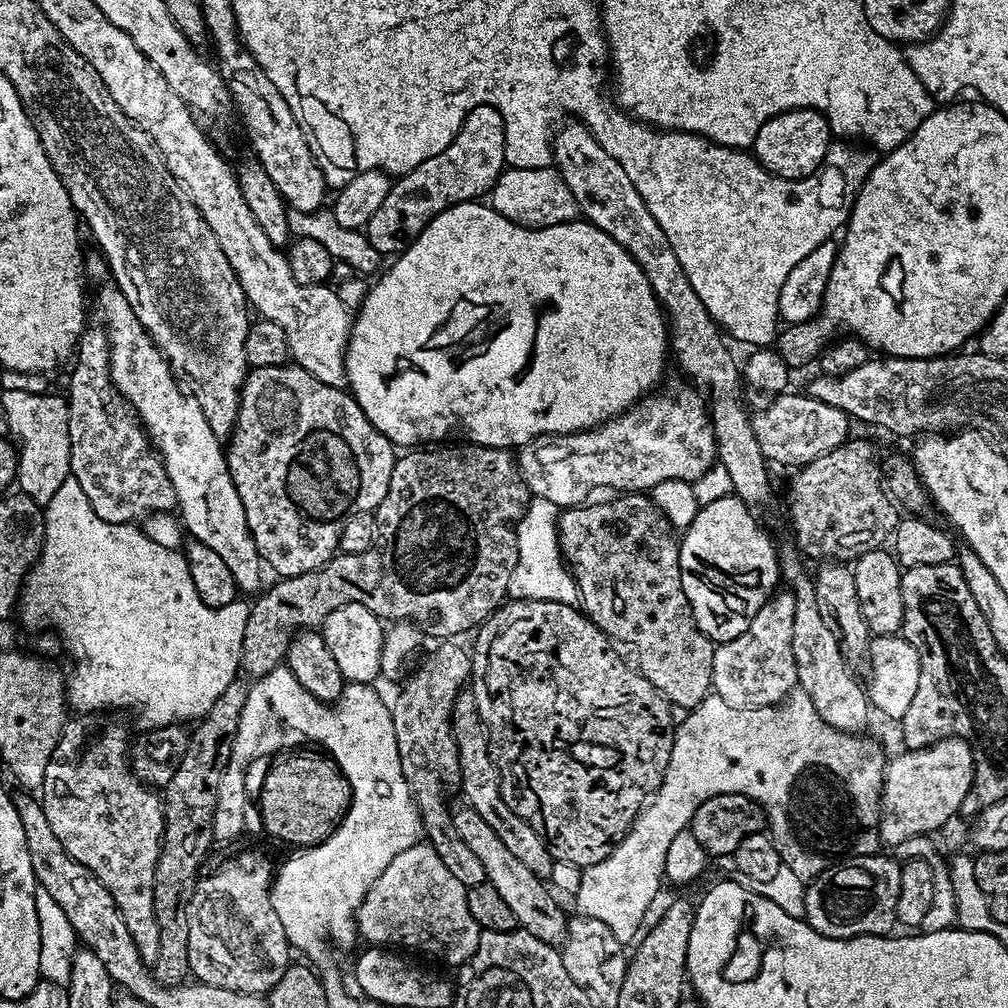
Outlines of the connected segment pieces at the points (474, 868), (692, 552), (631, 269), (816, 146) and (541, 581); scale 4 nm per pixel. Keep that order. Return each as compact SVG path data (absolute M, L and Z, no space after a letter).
M437 643L435 645L437 648L425 658L424 665L405 682L404 689L397 694L396 701L391 701L390 707L394 730L398 738L398 754L402 762L402 774L408 785L412 787L420 820L424 824L423 835L426 837L427 843L436 848L436 853L440 855L442 862L446 862L446 870L450 870L450 874L454 874L454 878L458 878L458 882L462 882L465 888L469 889L473 888L475 884L485 883L484 867L482 862L478 862L478 858L474 858L474 850L470 850L470 846L466 846L457 838L456 831L452 828L450 808L444 805L444 784L440 781L448 764L450 766L458 765L458 746L452 733L452 707L456 697L469 683L474 663L473 657L465 649L464 653L456 644L459 643Z
M735 494L701 504L694 522L683 529L678 540L682 590L702 634L716 644L738 638L782 580L778 544L768 537L752 512Z
M468 200L465 204L455 204L446 210L442 210L424 227L422 234L418 234L418 238L414 238L412 243L393 260L396 261L388 269L385 270L384 268L375 277L376 285L369 290L368 297L365 298L364 305L360 308L360 313L358 311L355 313L352 322L352 333L348 336L348 347L344 350L344 365L348 375L347 391L351 392L352 397L358 402L362 414L366 414L368 421L379 432L386 434L386 438L391 444L397 445L401 449L412 450L417 446L427 445L429 442L443 441L445 439L443 436L447 432L454 431L456 427L460 427L468 435L465 437L473 444L509 450L519 449L521 444L529 444L539 436L561 436L571 432L585 432L587 428L597 428L599 424L604 424L610 418L625 412L630 405L637 404L642 397L649 395L659 385L656 383L664 376L664 363L670 360L670 329L664 315L664 309L656 301L656 296L652 292L652 287L646 278L643 266L630 253L622 250L622 246L618 246L618 242L614 242L614 238L610 238L610 234L606 234L606 230L598 230L598 226L594 226L589 220L577 218L570 222L562 222L545 228L523 228L514 222L510 222L510 218L502 218L502 214L498 214L487 203Z
M799 108L778 114L770 118L758 130L751 151L756 160L774 176L787 180L801 180L820 169L820 164L826 158L829 144L834 137L826 118L813 108Z
M546 498L529 499L528 509L516 526L518 562L510 578L508 596L513 600L549 600L575 605L578 600L576 579L560 554L560 540L556 536L558 509Z

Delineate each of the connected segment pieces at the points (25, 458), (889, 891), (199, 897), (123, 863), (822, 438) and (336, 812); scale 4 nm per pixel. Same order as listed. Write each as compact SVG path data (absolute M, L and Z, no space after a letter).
M16 388L12 392L13 413L24 412L24 448L22 444L22 491L34 503L41 506L54 498L58 486L66 482L70 466L70 414L68 402L63 395L47 396L44 392L27 392Z
M856 854L843 862L833 863L822 874L815 876L805 887L805 914L818 934L830 938L854 938L855 936L886 936L897 927L896 911L898 910L898 890L900 889L901 861L891 860L888 856L864 856Z
M240 852L233 860L228 860L217 872L197 879L196 888L190 898L188 921L190 922L190 966L189 973L199 983L218 986L235 992L255 992L267 994L276 985L278 978L286 974L290 963L290 945L286 930L272 901L272 881L274 864L260 852Z
M76 714L65 719L64 729L58 738L58 746L54 746L54 754L50 754L50 766L46 766L42 803L50 827L54 829L54 835L58 837L58 842L62 842L66 854L70 854L72 860L77 860L82 866L90 869L98 878L98 882L102 882L102 886L106 886L106 890L110 890L110 894L126 922L126 930L130 930L130 938L134 938L134 946L138 946L138 954L142 958L142 962L150 966L154 962L158 962L158 918L154 914L154 882L156 881L156 867L160 857L160 841L164 834L164 801L159 791L149 788L147 784L143 784L132 772L128 728L122 721L115 720L112 716L115 715Z
M807 394L788 395L776 396L767 407L761 407L756 412L757 416L755 413L751 417L752 429L758 438L758 446L762 446L765 460L773 465L803 466L846 443L850 436L850 417L845 412L834 406L826 406L826 402L818 402Z
M286 754L274 758L256 798L265 830L284 842L296 844L298 848L311 847L330 836L344 821L351 803L352 787L348 779L334 760L320 756Z

